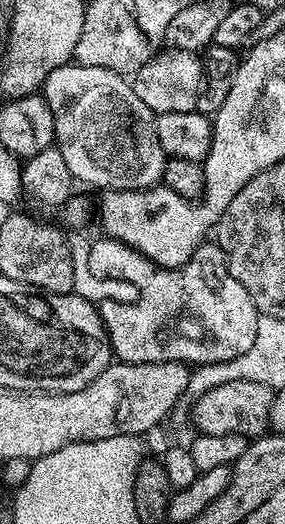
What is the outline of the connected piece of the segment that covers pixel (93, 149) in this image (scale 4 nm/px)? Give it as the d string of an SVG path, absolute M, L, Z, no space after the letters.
M71 62L52 70L42 83L40 95L54 119L54 144L67 162L73 179L101 190L136 190L155 187L162 179L167 156L154 133L152 113L134 98L134 89L121 72Z

